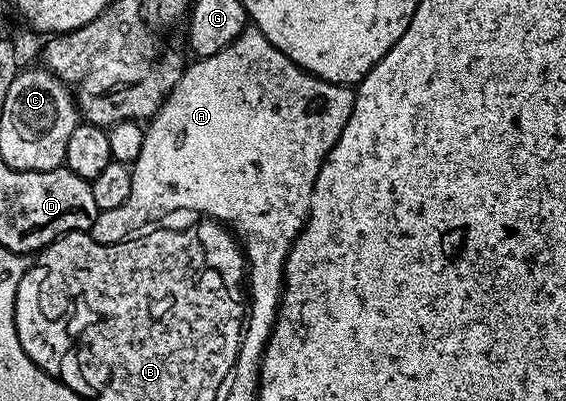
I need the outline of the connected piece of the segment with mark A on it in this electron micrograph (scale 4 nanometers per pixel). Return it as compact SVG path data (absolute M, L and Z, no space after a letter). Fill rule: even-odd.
M253 25L244 29L221 53L210 55L204 59L196 58L195 64L188 66L183 72L183 76L177 81L177 85L171 90L159 106L157 114L152 115L146 124L143 133L143 144L135 161L131 167L131 180L133 189L129 193L129 198L117 209L101 211L90 229L93 241L101 245L112 244L113 241L125 241L126 235L146 232L148 230L151 215L163 215L167 207L192 207L195 211L200 211L200 216L216 220L226 225L231 234L239 240L239 245L243 249L243 257L249 270L245 275L245 283L249 288L249 299L280 299L283 293L283 266L287 260L289 249L293 241L303 231L303 226L307 224L307 214L311 208L311 194L313 185L317 181L317 173L325 161L325 157L333 149L337 137L341 137L341 129L345 129L345 121L349 121L349 113L355 104L355 91L350 86L342 83L330 83L324 79L319 79L316 75L310 75L308 71L302 71L281 49L277 49Z

